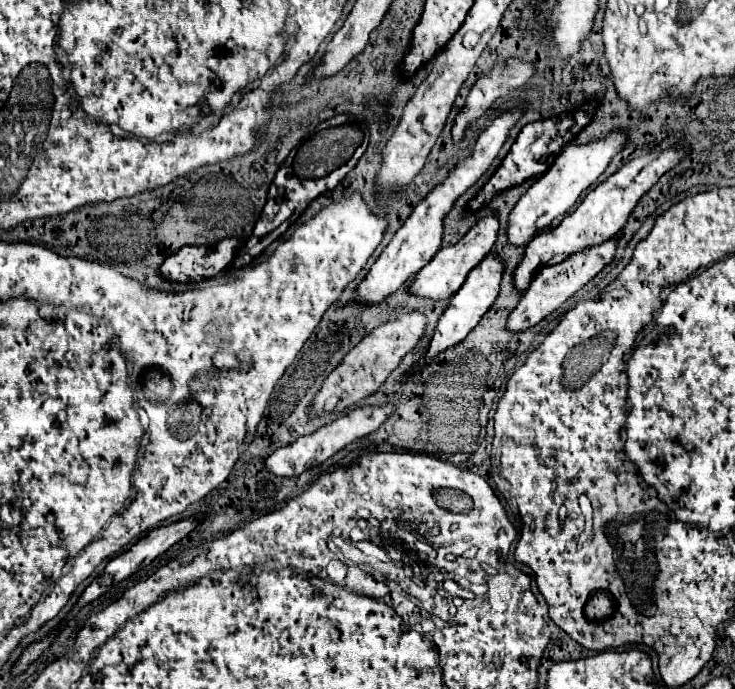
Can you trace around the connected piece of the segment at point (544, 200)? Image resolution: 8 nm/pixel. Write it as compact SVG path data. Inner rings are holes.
M614 131L614 133L610 133L608 137L604 137L600 141L564 149L556 157L552 167L534 181L534 185L522 195L522 199L510 211L508 229L506 229L508 243L516 245L516 247L524 247L528 241L534 239L534 235L540 229L546 229L556 217L566 215L568 209L578 201L582 191L586 191L604 173L604 169L608 167L610 159L618 151L622 151L624 143L626 143L626 135L622 131Z

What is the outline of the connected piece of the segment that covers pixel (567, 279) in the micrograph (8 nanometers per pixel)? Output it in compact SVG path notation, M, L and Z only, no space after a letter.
M610 239L602 245L596 245L588 251L582 251L582 253L574 253L572 257L568 257L566 261L558 263L558 265L552 265L552 267L546 267L546 269L540 269L536 273L536 277L532 279L528 291L522 295L520 303L516 305L516 309L508 315L508 321L506 321L506 331L510 333L522 333L534 325L538 325L542 319L546 319L552 311L556 311L564 301L568 301L580 287L584 287L590 279L594 279L602 269L604 265L608 265L614 257L614 249L616 249L616 239Z

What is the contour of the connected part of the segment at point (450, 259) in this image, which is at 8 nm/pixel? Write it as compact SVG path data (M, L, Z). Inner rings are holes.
M484 217L480 219L456 245L452 247L444 247L440 249L434 259L416 273L414 281L408 287L408 293L414 297L422 297L422 299L432 299L432 301L448 301L466 281L468 273L480 265L480 261L490 253L494 241L496 241L496 233L498 233L498 219L496 217Z

